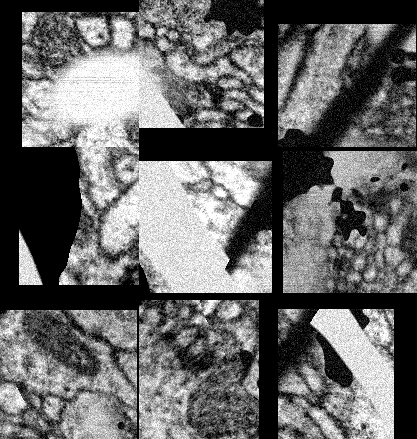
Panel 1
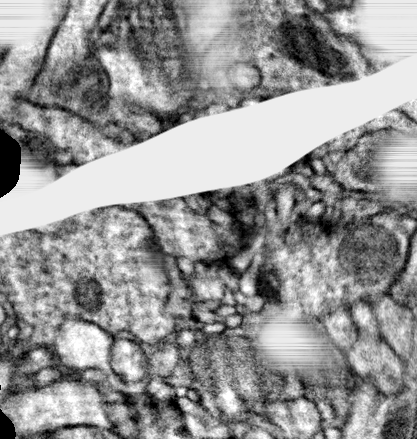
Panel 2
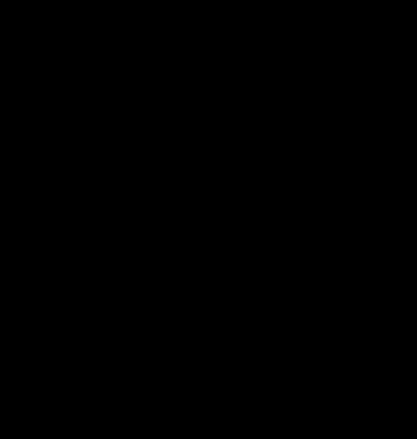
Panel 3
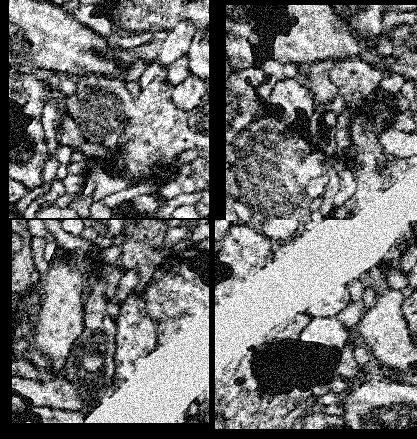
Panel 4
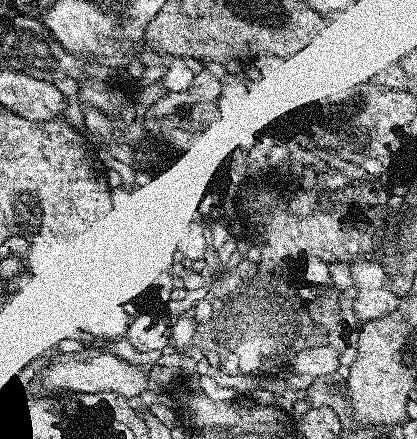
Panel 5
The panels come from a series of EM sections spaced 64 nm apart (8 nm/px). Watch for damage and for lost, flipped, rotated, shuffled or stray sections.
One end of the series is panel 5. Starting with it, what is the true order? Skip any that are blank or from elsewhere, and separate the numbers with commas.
5, 4, 2, 1

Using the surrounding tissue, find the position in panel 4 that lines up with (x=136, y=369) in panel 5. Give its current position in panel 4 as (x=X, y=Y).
(x=369, y=298)

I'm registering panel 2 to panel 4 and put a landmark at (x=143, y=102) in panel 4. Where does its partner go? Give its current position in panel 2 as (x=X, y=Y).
(x=341, y=265)

